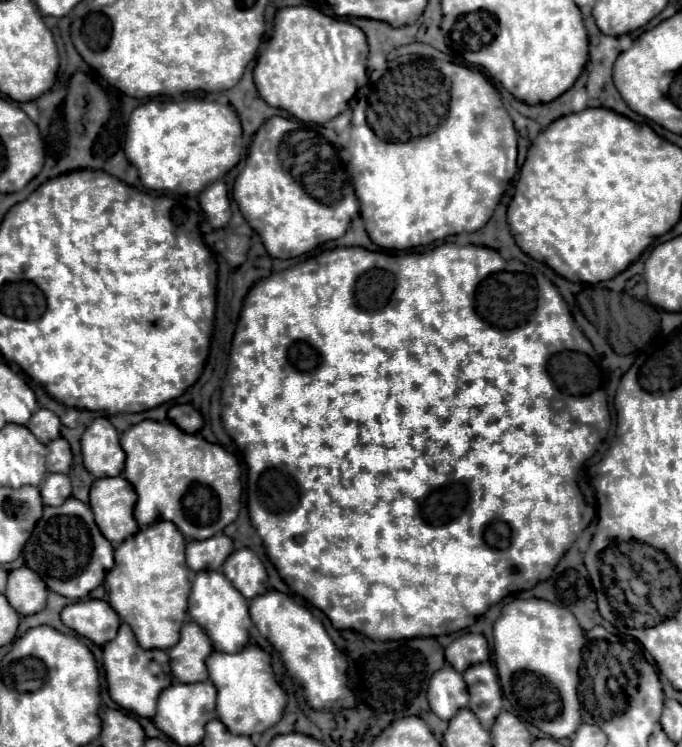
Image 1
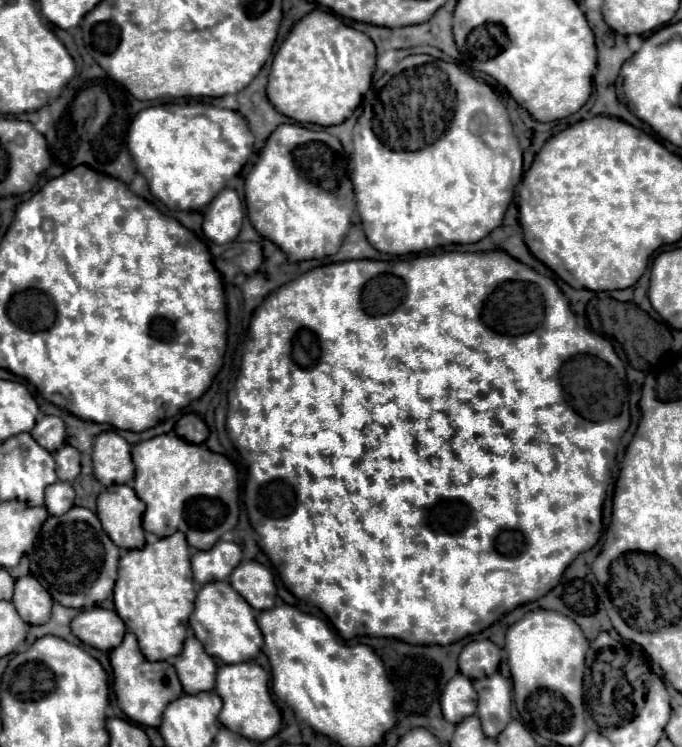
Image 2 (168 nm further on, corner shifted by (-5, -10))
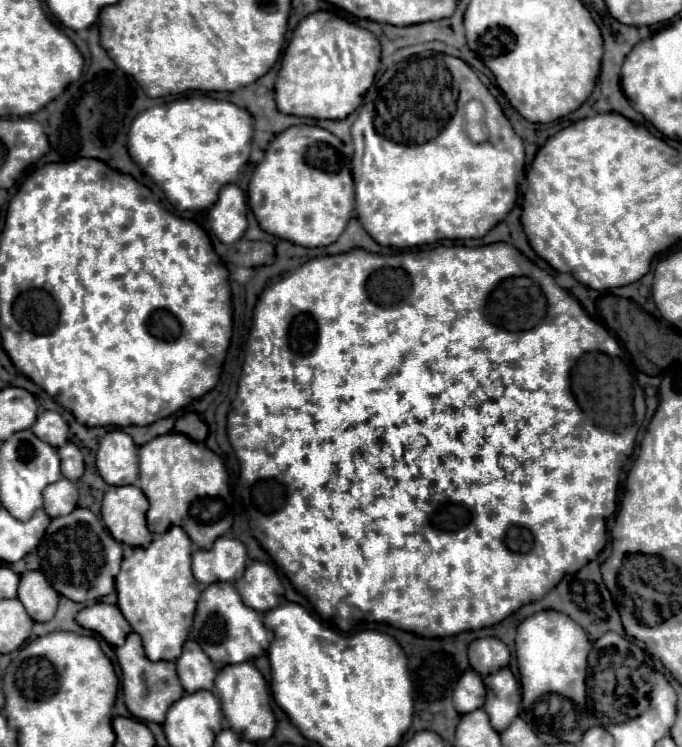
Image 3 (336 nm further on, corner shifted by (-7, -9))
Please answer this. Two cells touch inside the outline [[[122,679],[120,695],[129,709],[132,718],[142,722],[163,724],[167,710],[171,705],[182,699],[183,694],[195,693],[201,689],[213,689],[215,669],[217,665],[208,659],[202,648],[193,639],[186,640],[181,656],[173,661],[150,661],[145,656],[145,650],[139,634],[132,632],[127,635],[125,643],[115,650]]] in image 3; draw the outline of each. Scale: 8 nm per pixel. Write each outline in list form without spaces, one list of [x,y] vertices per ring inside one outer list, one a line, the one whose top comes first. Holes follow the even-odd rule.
[[[132,632],[127,635],[125,643],[115,650],[122,679],[120,682],[120,695],[124,704],[129,709],[132,718],[142,722],[163,724],[167,710],[171,705],[182,699],[186,694],[179,676],[176,673],[176,662],[173,661],[150,661],[145,656],[145,650],[139,634]]]
[[[186,640],[182,654],[176,660],[176,673],[186,693],[213,689],[216,668],[196,641]]]

